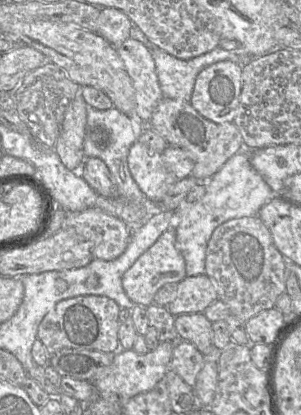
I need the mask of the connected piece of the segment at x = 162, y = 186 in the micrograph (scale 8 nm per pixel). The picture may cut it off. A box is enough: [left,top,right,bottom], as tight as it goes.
[128,141,178,203]

